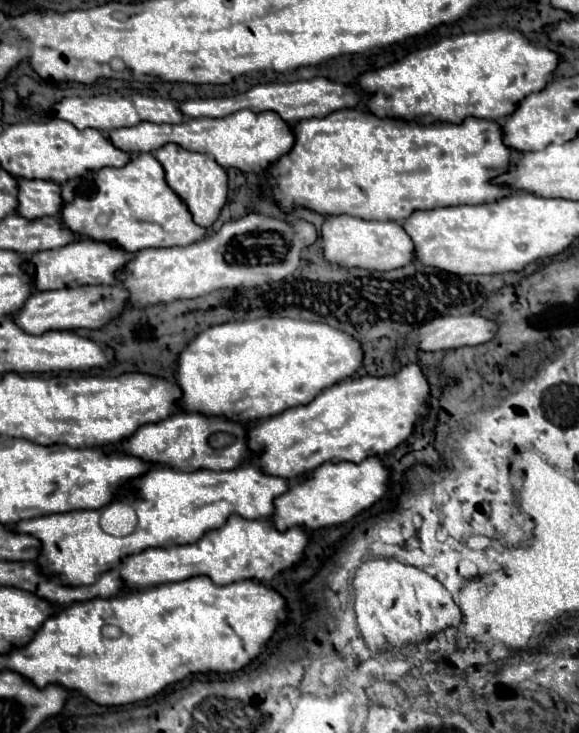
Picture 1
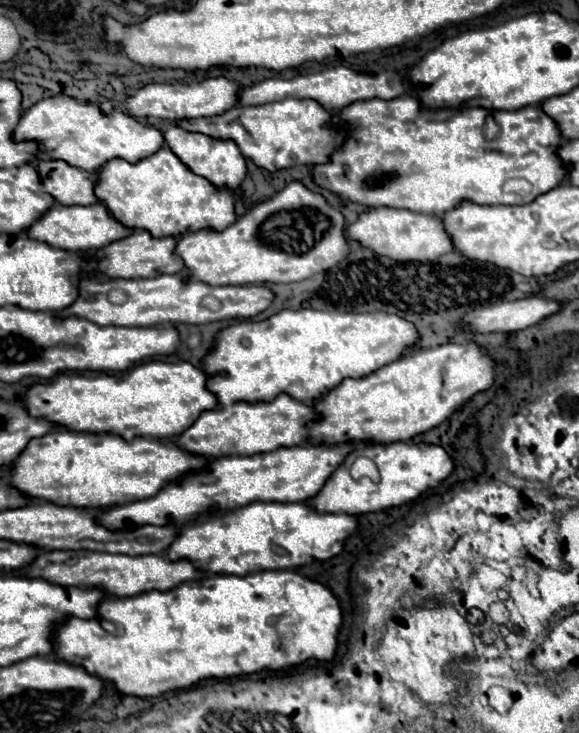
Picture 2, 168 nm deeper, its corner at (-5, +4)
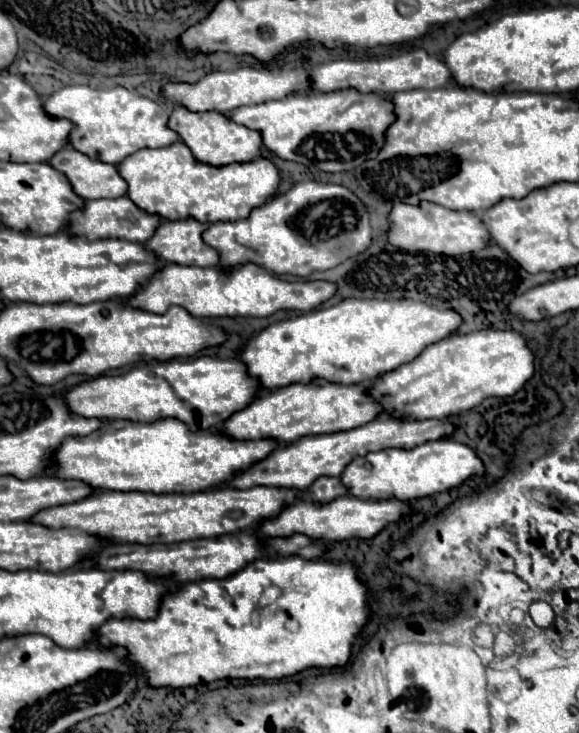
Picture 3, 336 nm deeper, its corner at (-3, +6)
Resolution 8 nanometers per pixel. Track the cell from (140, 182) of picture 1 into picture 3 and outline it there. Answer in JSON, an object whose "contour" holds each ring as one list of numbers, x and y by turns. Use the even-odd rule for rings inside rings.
{"contour":[[176,141,176,143,172,143,168,147,160,147,160,149,140,149,118,165,118,173,128,183,128,197,142,211,146,211,150,215,158,215,164,221,198,219,200,223,218,223,218,221,246,219,246,215,254,207,266,203,276,193,276,187,280,183,278,169,268,159,256,159,250,163,232,163,232,165,218,169,218,167,198,163,192,157,192,151,182,141]]}

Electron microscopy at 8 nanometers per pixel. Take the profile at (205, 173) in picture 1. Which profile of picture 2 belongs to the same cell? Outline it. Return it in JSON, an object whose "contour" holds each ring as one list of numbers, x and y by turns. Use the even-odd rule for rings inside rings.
{"contour":[[174,123,166,125,164,139,166,139,166,145,182,159,184,165,188,165,194,173,206,177,214,185,226,185,230,189,238,189,238,185,242,185,242,179,246,177,246,157,240,153,236,141,214,139,210,135,192,133,192,131,186,131]]}

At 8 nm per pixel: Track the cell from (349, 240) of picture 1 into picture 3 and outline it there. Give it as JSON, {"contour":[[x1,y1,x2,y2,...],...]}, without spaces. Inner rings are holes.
{"contour":[[422,201,418,207,396,203,388,215,390,227,386,237,394,247,402,247,404,251,432,251,438,255,464,255,470,251,478,251,490,243,488,231,478,215,470,211,452,211,442,205]]}

